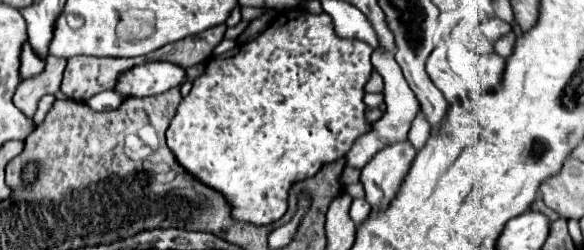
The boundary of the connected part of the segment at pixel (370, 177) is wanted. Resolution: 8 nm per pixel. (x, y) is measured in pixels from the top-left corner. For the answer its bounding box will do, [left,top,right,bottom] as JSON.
[360,140,416,212]

